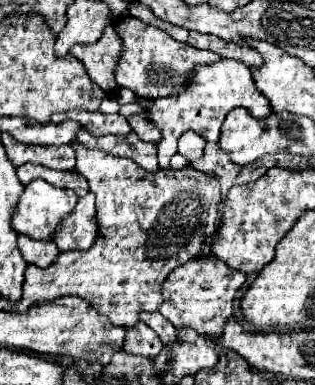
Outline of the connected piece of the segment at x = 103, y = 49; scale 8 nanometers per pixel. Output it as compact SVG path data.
M112 25L106 27L100 41L92 45L72 45L70 49L70 55L84 63L90 79L104 91L112 91L112 95L116 95L120 89L118 85L114 85L114 65L118 63L120 53L122 43L120 37L116 37Z

